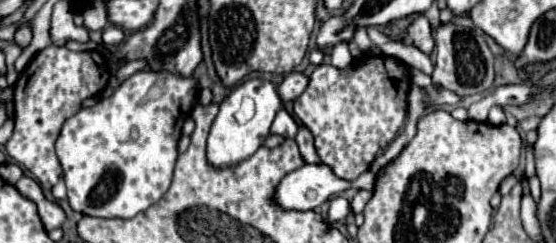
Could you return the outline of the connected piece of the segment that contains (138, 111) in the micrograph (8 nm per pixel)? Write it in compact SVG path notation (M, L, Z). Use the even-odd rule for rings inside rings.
M137 71L111 97L69 117L57 139L57 157L75 211L91 217L129 219L157 203L171 185L183 121L197 105L199 79L171 71Z

